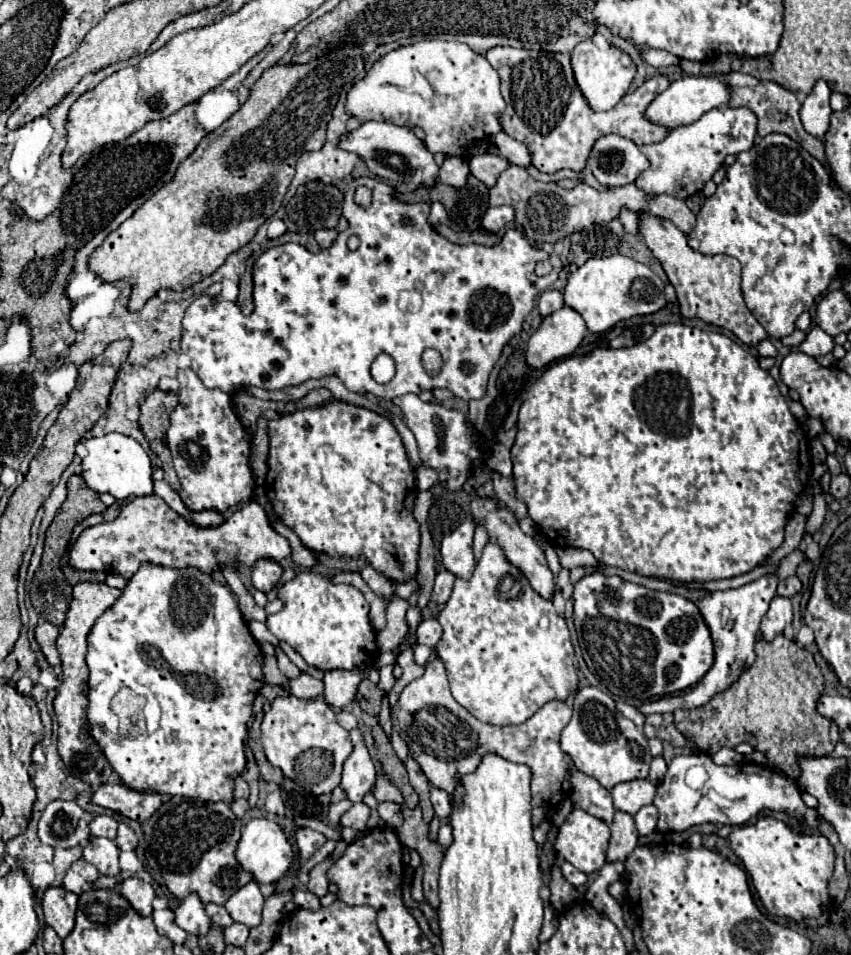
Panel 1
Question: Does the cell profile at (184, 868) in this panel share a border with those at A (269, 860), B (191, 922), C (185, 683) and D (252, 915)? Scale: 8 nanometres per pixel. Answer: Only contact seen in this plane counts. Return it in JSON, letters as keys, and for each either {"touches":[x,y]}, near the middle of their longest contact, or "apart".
{"A":{"touches":[235,857]},"B":{"touches":[197,896]},"C":{"touches":[201,799]},"D":{"touches":[236,890]}}

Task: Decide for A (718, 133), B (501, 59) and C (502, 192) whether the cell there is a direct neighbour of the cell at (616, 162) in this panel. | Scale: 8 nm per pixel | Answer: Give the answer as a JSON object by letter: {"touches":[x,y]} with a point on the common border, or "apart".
{"A":{"touches":[646,168]},"B":{"touches":[608,134]},"C":{"touches":[623,185]}}

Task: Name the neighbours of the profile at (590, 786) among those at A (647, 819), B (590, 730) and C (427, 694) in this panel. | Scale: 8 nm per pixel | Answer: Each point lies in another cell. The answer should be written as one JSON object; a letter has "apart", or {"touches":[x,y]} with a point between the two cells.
{"A":"apart","B":{"touches":[591,776]},"C":{"touches":[569,781]}}

